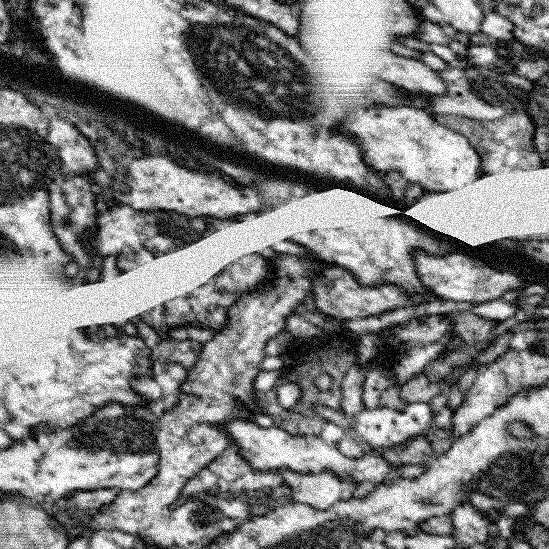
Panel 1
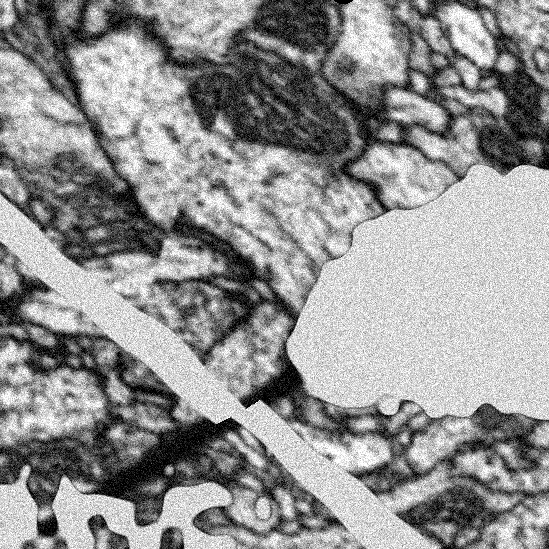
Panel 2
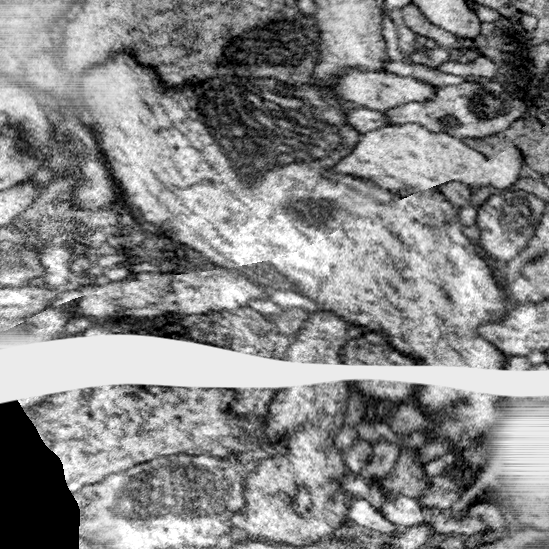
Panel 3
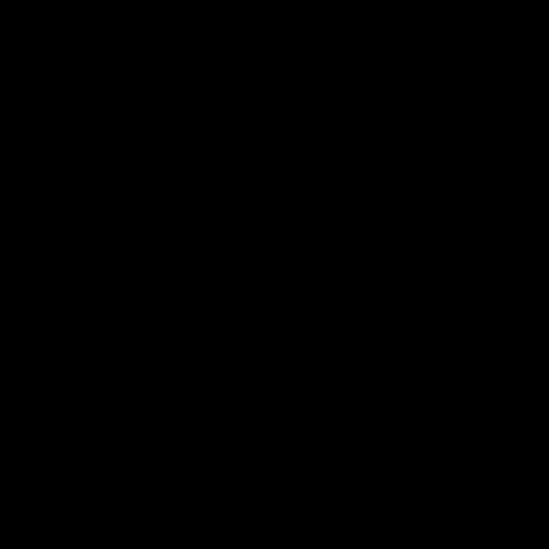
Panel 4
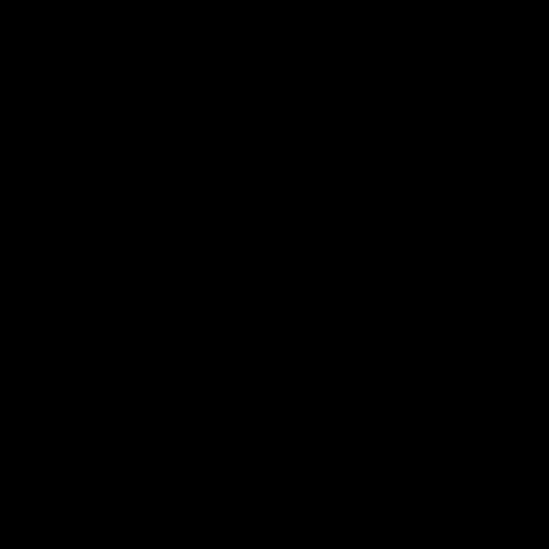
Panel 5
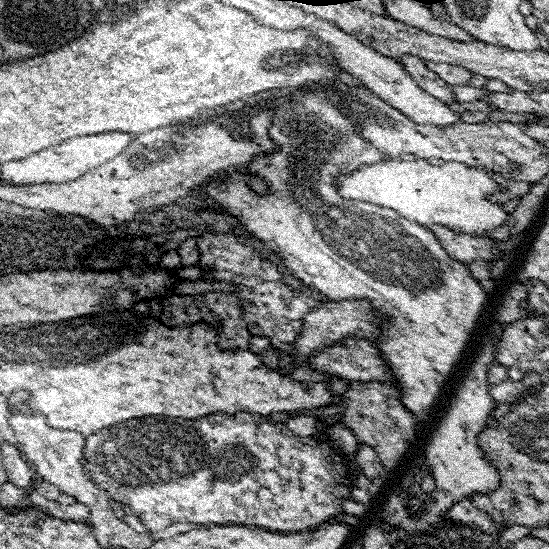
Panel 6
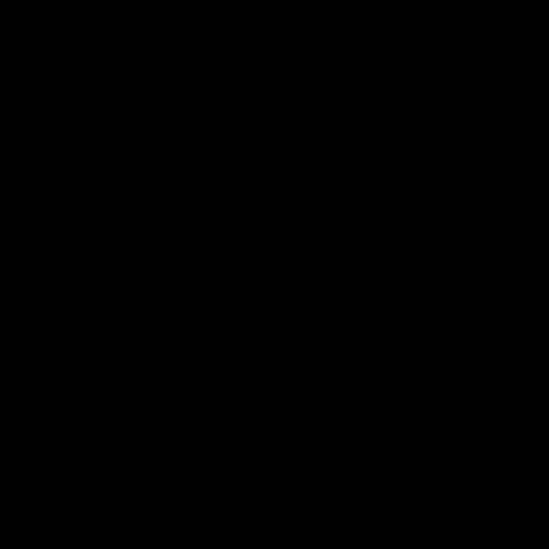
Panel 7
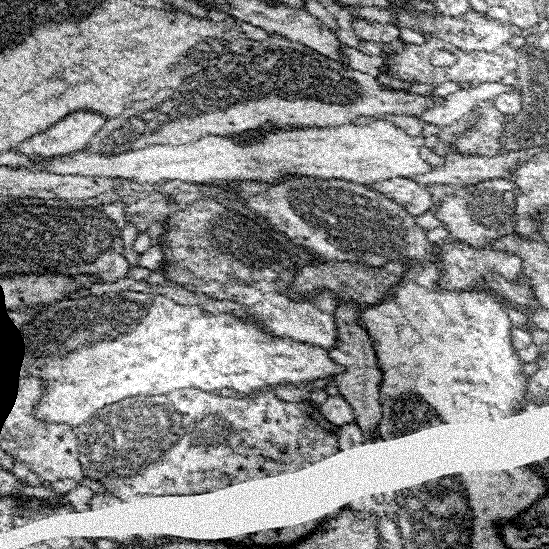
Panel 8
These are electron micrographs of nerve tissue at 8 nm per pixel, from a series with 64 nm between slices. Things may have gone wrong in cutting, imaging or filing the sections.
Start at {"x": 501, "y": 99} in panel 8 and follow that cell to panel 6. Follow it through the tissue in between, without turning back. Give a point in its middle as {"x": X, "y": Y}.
{"x": 541, "y": 133}

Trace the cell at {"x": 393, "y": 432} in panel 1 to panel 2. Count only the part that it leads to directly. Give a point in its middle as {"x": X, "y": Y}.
{"x": 347, "y": 454}

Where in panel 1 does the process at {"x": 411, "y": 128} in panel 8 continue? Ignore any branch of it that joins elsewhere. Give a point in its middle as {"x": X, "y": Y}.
{"x": 506, "y": 142}

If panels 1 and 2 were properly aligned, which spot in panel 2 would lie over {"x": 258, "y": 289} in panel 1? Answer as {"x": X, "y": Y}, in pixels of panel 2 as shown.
{"x": 246, "y": 338}

